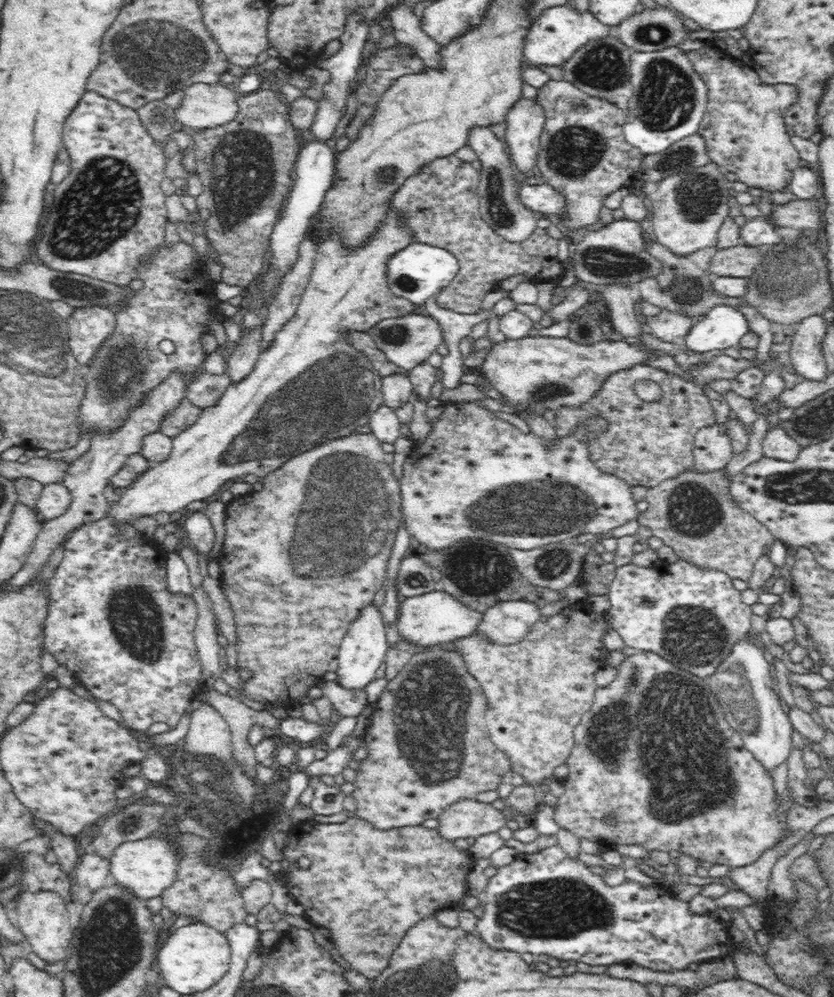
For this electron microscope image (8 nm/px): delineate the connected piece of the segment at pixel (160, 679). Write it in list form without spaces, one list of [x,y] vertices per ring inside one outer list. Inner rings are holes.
[[[108,513],[99,520],[84,524],[72,534],[64,548],[64,558],[57,565],[55,573],[49,580],[49,605],[47,606],[47,617],[45,618],[44,647],[62,666],[71,670],[76,675],[76,680],[90,689],[96,699],[108,704],[114,704],[122,713],[122,724],[128,729],[148,730],[152,724],[162,722],[172,730],[178,724],[180,716],[186,712],[188,705],[199,697],[202,678],[202,663],[198,659],[198,648],[195,643],[195,624],[198,617],[198,607],[192,596],[182,593],[168,591],[167,576],[167,553],[163,547],[158,547],[152,538],[138,532],[132,526],[126,526],[124,530],[118,530],[114,524],[114,518]]]

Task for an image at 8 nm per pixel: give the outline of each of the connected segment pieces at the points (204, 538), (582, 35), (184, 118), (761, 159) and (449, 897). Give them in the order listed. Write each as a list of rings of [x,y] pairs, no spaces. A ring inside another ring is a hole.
[[[196,511],[190,518],[184,518],[183,530],[186,537],[194,545],[196,553],[201,553],[209,563],[215,544],[215,532],[210,520],[203,511]]]
[[[566,4],[550,7],[540,14],[534,26],[528,26],[528,34],[525,36],[525,56],[532,65],[564,66],[576,50],[587,44],[590,39],[602,39],[610,34],[610,27],[594,18],[589,10],[580,13]]]
[[[196,83],[184,88],[185,94],[174,118],[191,131],[202,131],[236,119],[241,94],[235,87]]]
[[[705,43],[700,50],[689,52],[688,59],[692,63],[693,70],[700,75],[700,79],[709,89],[708,106],[700,123],[699,133],[704,137],[705,148],[711,160],[723,171],[735,173],[738,181],[748,188],[761,188],[772,193],[788,187],[792,174],[799,169],[800,155],[795,146],[790,144],[791,138],[788,138],[790,131],[785,125],[783,113],[797,101],[796,86],[788,83],[768,85],[761,82],[759,75],[750,66],[722,52],[712,43]]]
[[[356,816],[348,817],[342,823],[293,825],[288,830],[288,838],[283,855],[292,866],[285,885],[292,899],[304,906],[303,921],[328,928],[340,958],[347,960],[348,966],[370,980],[389,965],[389,958],[413,925],[443,907],[459,906],[460,900],[469,894],[466,878],[476,860],[468,850],[458,849],[453,841],[441,836],[436,828],[416,824],[380,830]],[[302,856],[310,860],[306,868],[298,865]]]

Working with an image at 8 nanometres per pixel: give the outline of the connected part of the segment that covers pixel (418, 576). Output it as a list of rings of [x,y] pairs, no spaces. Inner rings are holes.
[[[409,552],[399,564],[395,587],[401,595],[414,597],[439,590],[434,580],[436,577],[432,567]]]

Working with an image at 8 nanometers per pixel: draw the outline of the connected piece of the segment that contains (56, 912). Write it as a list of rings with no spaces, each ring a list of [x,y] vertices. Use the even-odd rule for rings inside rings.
[[[23,890],[17,896],[17,910],[13,913],[13,921],[24,935],[24,940],[30,951],[38,955],[47,963],[64,961],[66,950],[70,945],[73,932],[70,932],[66,904],[60,894],[53,891],[39,891],[30,893]]]

